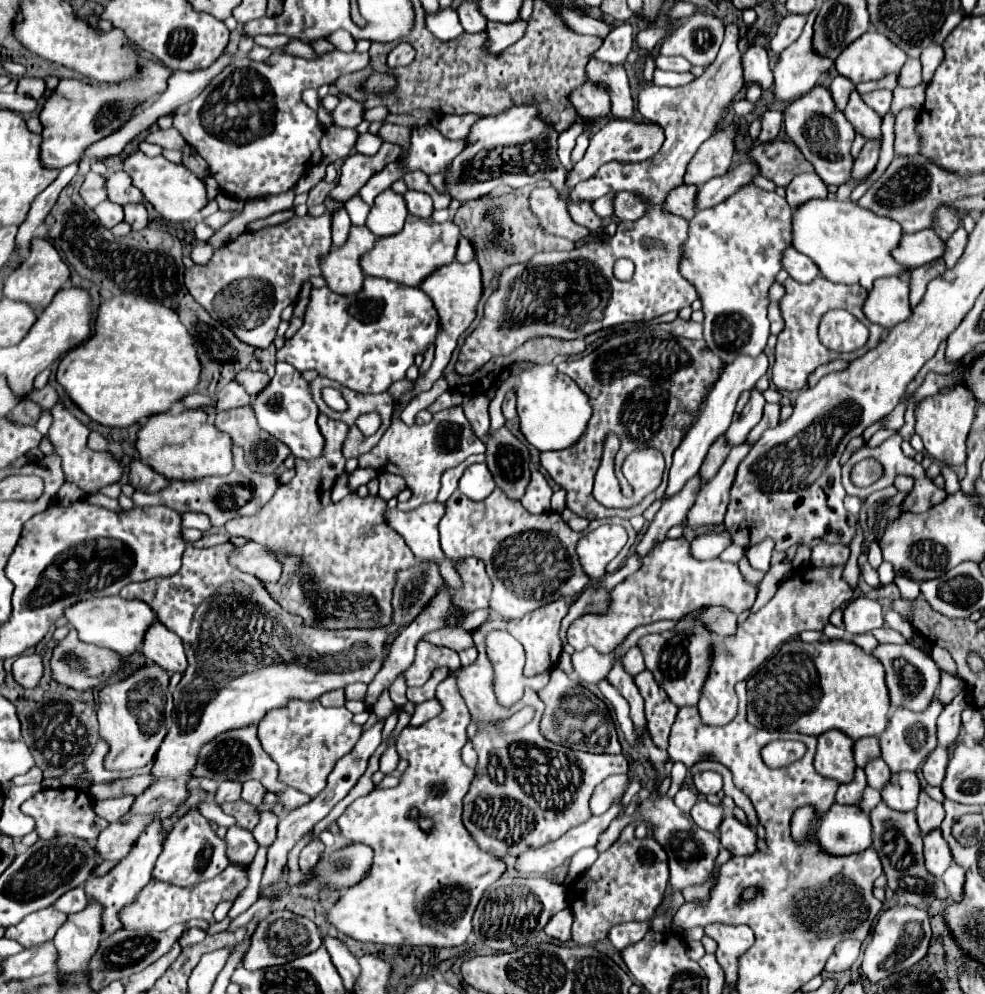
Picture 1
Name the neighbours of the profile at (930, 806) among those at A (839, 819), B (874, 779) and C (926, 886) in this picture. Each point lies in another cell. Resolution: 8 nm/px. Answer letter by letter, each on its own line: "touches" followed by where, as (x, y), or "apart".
A: apart
B: apart
C: touches (917, 823)

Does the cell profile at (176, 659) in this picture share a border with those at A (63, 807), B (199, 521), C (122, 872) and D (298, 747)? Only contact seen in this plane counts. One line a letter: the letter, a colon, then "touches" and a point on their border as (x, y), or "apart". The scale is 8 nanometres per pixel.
A: apart
B: apart
C: touches (181, 641)
D: apart

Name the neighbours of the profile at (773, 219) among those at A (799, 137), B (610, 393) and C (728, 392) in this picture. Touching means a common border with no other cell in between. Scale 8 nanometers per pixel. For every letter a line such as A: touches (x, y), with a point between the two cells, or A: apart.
A: apart
B: touches (713, 351)
C: touches (745, 355)

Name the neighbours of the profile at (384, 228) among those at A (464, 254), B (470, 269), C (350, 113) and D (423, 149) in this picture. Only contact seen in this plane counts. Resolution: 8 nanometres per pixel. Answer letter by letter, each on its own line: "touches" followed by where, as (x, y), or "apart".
A: apart
B: apart
C: apart
D: touches (379, 193)

